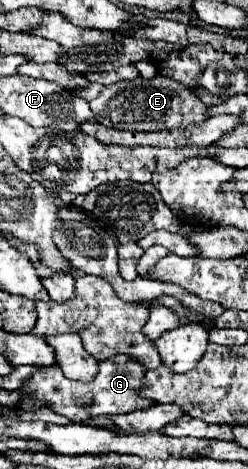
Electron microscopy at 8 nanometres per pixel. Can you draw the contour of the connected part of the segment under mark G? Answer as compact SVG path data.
M114 355L110 359L104 359L98 363L98 375L88 381L70 381L64 377L62 369L58 365L42 367L36 371L26 383L26 393L36 395L36 399L44 399L44 403L52 403L52 411L58 415L68 417L74 423L88 421L90 417L98 415L124 415L138 409L148 409L154 405L152 399L142 397L142 381L144 381L146 369L130 355Z

